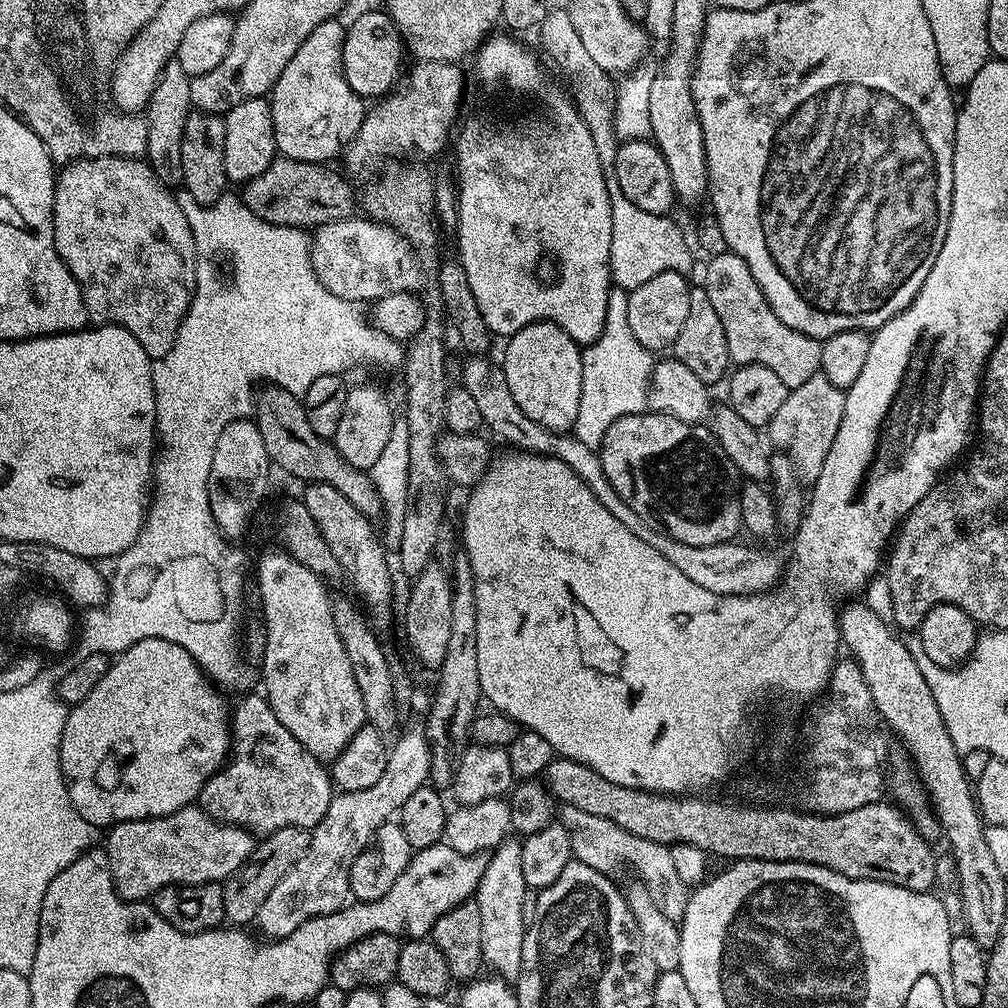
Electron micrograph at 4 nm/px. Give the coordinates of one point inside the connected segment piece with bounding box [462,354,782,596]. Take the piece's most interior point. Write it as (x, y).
(733, 569)

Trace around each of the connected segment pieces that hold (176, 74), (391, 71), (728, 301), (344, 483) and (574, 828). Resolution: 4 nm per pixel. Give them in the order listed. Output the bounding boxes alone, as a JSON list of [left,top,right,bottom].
[[146,62,194,186],[342,11,406,98],[702,250,821,390],[254,387,381,518],[558,805,690,922]]

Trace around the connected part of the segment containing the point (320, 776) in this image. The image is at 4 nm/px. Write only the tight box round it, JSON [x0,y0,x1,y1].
[199,695,334,834]

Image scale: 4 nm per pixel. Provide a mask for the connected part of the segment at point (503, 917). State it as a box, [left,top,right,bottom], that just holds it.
[474,838,530,982]

